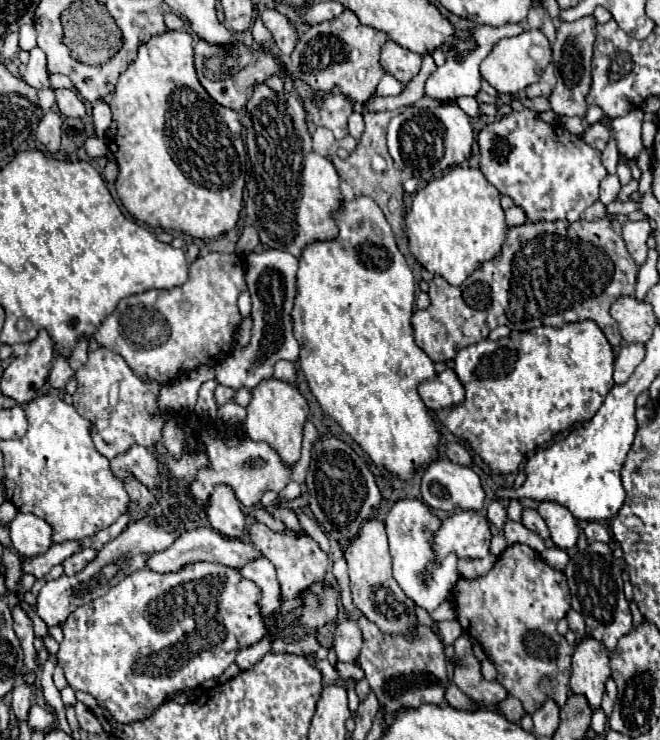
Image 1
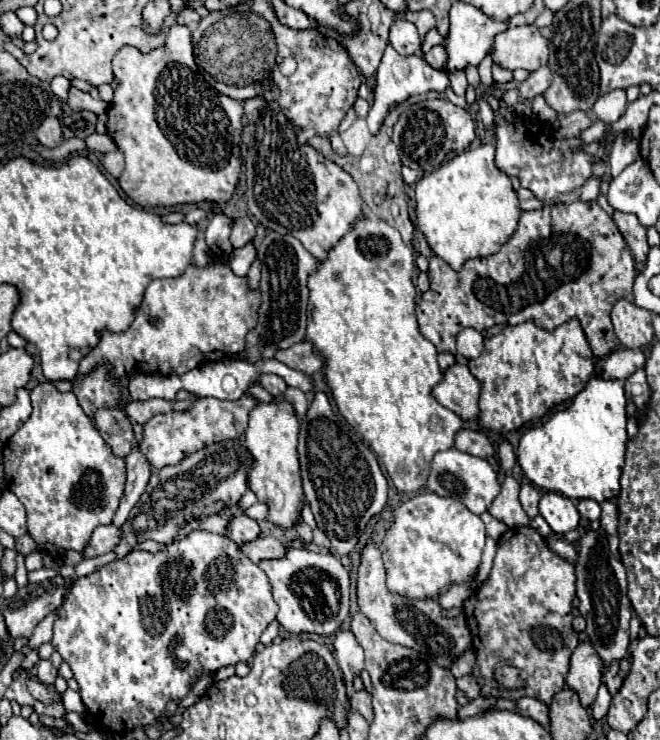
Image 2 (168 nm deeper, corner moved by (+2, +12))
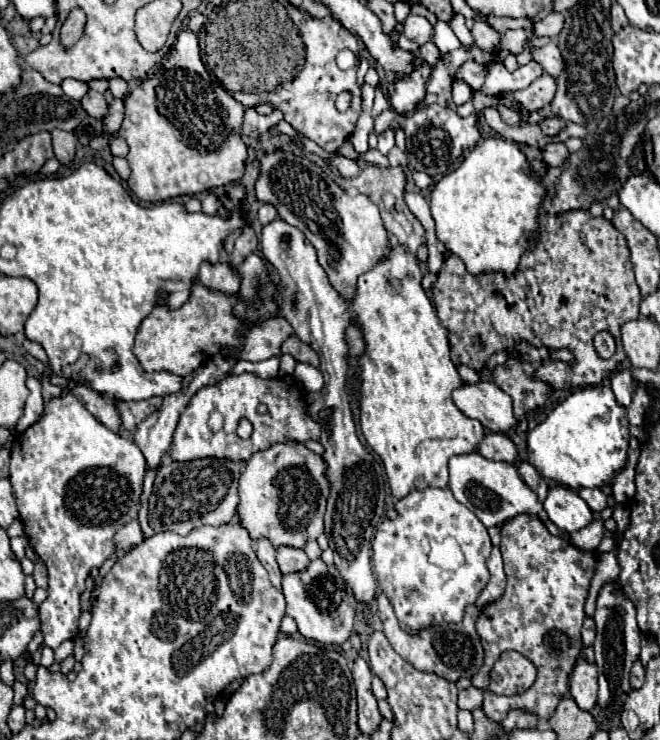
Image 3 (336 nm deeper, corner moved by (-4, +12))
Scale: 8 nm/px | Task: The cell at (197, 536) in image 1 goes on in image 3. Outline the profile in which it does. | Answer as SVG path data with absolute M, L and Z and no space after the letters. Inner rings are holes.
M282 546L278 548L278 556L276 556L282 574L290 574L290 572L302 572L308 568L310 560L306 556L304 550L298 548L290 548L290 546Z

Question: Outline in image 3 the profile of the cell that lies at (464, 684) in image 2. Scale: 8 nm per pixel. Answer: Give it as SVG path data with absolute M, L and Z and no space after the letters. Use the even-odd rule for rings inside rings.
M468 688L468 690L462 690L462 692L458 692L458 708L462 708L462 710L474 710L474 708L480 708L482 706L482 690L478 690L478 688Z

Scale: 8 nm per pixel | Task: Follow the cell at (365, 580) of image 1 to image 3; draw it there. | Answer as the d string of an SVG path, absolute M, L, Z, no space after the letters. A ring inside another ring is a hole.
M378 594L376 602L378 602L378 618L384 626L384 634L388 642L406 662L410 662L420 672L434 672L450 682L456 682L462 676L472 678L478 672L478 668L484 664L484 648L476 632L476 620L480 616L476 606L466 608L464 620L460 624L444 624L444 626L438 626L436 630L424 630L418 636L412 636L400 628L398 618L394 616L394 610L390 608L390 602L386 600L384 594Z

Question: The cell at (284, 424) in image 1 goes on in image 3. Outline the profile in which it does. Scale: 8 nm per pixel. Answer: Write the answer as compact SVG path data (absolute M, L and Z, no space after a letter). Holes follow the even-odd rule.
M272 444L244 464L238 480L240 526L248 530L254 542L268 538L274 548L304 548L308 540L316 540L324 532L328 494L330 480L326 480L326 462L318 454L298 444Z

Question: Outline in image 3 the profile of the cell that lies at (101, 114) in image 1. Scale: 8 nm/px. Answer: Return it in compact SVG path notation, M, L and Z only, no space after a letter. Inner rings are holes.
M112 78L110 80L110 92L114 98L124 98L128 94L128 82L122 78Z

